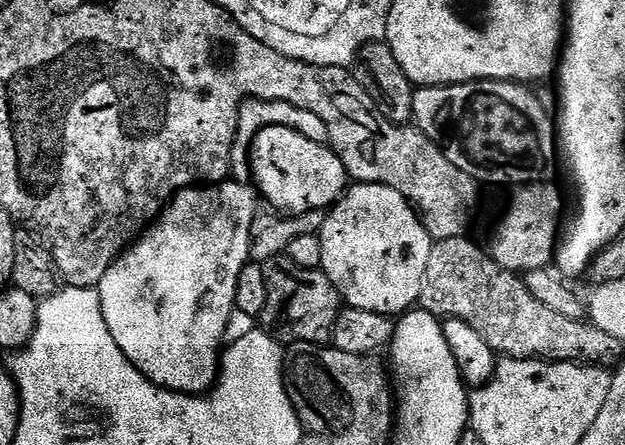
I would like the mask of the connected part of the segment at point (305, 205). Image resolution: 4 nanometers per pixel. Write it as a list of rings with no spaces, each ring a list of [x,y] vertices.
[[[271,126],[262,132],[252,141],[250,147],[252,153],[252,174],[256,177],[254,186],[257,191],[269,202],[273,211],[284,216],[303,216],[311,210],[327,211],[336,205],[344,197],[350,186],[350,179],[342,160],[332,151],[332,147],[314,140],[306,140],[298,132],[281,126]]]

